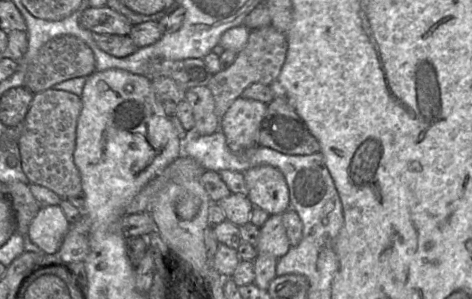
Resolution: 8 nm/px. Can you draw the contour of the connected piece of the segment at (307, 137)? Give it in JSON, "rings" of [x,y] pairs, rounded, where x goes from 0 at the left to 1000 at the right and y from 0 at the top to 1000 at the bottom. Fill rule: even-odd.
{"rings":[[[608,324],[581,328],[566,351],[544,485],[602,518],[659,518],[678,505],[676,475]]]}

